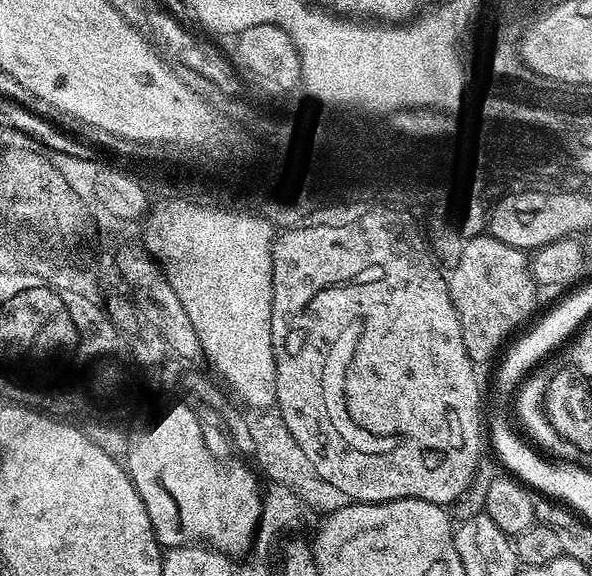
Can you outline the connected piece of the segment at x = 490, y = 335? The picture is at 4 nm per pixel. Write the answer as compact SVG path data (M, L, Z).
M488 234L470 236L464 241L459 262L448 273L447 279L451 302L459 314L459 326L463 330L463 346L467 346L467 354L474 364L481 366L484 365L484 360L491 359L493 355L496 357L506 347L510 337L518 330L524 329L534 319L538 311L539 286L533 280L529 261L530 257L522 249L507 246L507 242L499 242Z

